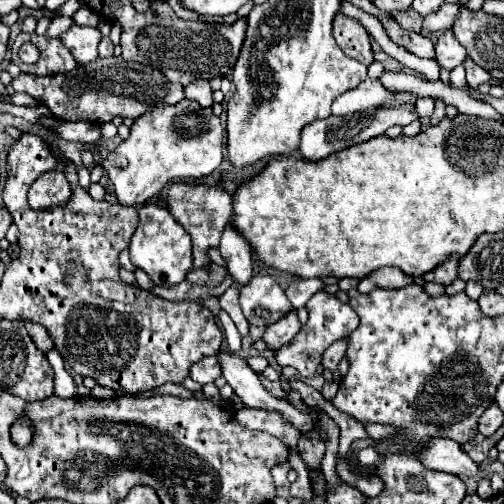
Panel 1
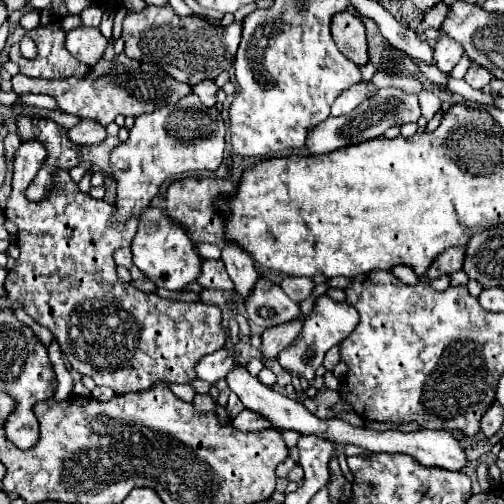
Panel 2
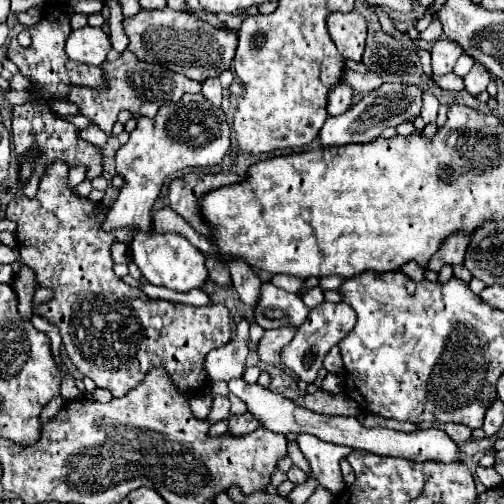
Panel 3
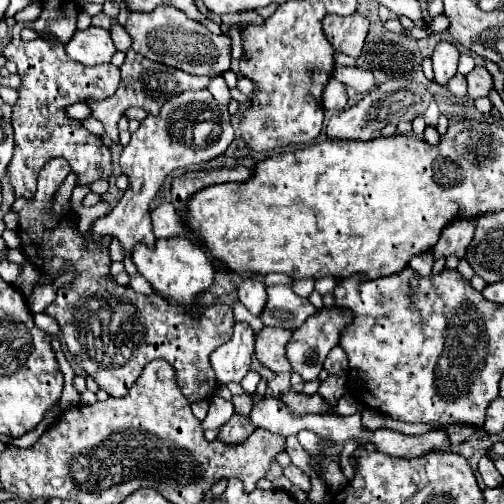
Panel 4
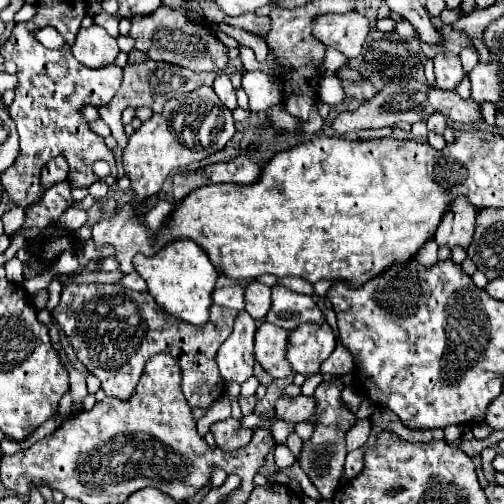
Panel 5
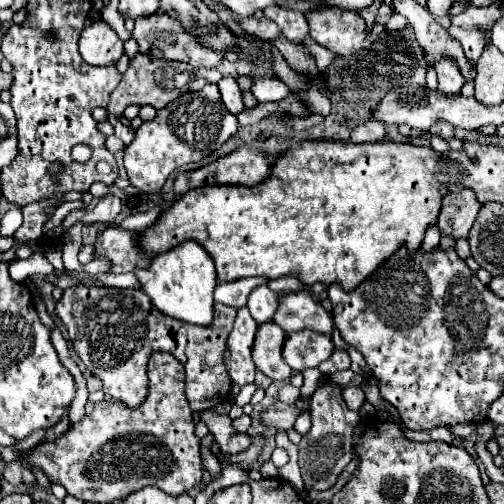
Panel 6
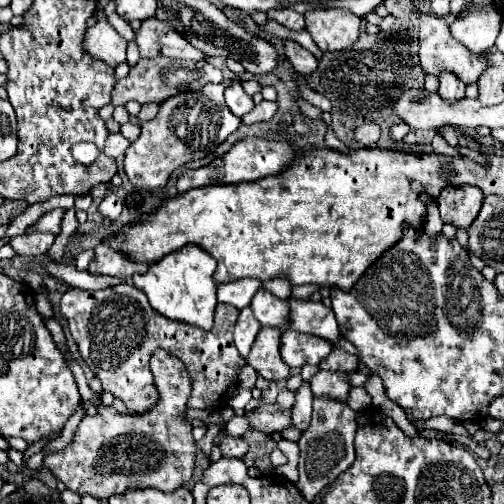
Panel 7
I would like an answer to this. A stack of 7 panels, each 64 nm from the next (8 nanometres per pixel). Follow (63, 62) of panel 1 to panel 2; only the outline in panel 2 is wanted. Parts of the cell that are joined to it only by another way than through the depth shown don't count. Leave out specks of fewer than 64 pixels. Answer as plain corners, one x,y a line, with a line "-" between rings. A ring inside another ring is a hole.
50,22
46,26
36,26
34,30
24,30
22,26
18,26
14,32
12,32
12,48
10,48
10,60
16,62
20,66
20,72
22,74
28,74
30,78
46,78
46,80
64,80
64,78
70,78
70,76
76,76
76,78
82,78
82,76
88,76
90,72
90,66
82,64
80,60
76,60
74,56
70,56
70,52
66,50
64,46
64,38
66,38
66,32
62,30
60,22
-
22,36
30,36
38,48
38,54
34,60
28,60
20,54
20,48
18,48
18,42

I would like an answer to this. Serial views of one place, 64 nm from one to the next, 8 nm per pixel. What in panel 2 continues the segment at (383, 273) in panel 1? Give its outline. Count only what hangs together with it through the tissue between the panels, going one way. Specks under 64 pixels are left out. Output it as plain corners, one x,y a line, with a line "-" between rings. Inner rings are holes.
396,266
396,268
392,268
392,272
396,274
396,278
400,278
404,284
418,284
418,276
416,276
416,272
412,272
412,268
408,268
408,266

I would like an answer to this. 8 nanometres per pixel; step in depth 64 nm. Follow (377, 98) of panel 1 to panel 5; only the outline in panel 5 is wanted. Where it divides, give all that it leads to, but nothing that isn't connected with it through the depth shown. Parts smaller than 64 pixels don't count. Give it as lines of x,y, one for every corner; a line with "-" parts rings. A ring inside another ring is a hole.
322,76
320,86
318,86
318,96
330,106
336,106
338,102
342,102
344,90
342,90
340,80
336,76

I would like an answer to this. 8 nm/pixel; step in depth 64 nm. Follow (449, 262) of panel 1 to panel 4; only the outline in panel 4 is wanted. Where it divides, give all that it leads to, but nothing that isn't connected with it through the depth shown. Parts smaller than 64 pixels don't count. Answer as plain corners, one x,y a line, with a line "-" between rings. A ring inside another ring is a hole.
456,218
452,220
440,234
436,246
434,246
434,258
456,254
458,258
464,258
466,248
474,236
474,220
472,218

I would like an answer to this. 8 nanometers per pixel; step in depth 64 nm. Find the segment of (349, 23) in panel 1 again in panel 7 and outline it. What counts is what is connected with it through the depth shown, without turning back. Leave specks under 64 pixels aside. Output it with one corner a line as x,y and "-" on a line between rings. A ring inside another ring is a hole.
312,10
304,20
312,40
324,52
352,48
362,28
362,18
344,10

